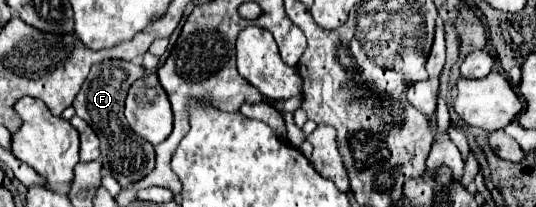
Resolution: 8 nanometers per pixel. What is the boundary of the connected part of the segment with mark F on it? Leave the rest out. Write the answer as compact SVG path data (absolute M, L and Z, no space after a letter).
M102 60L92 66L86 82L74 98L76 114L86 120L100 138L100 162L120 182L122 188L136 184L154 170L154 148L130 130L124 118L124 100L134 80L144 76L144 66L126 60Z

